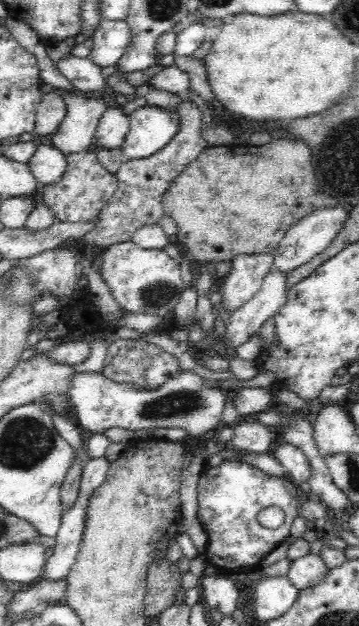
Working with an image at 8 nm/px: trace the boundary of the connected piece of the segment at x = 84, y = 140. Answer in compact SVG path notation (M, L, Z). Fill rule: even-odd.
M55 88L55 93L63 98L65 115L60 127L51 133L52 147L66 157L93 149L99 120L111 104L110 99L104 93L85 96L61 88Z

